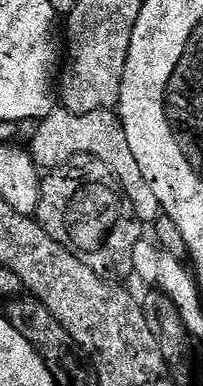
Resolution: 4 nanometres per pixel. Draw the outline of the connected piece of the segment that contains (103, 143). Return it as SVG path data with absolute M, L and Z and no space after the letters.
M54 110L48 118L40 121L34 128L37 129L33 132L31 155L38 169L52 170L76 156L94 156L115 174L120 191L127 197L138 220L156 222L162 216L159 198L155 198L151 185L147 183L147 178L143 178L143 170L139 170L139 162L135 162L135 154L131 154L125 127L121 125L121 117L116 111L75 114L64 110Z

